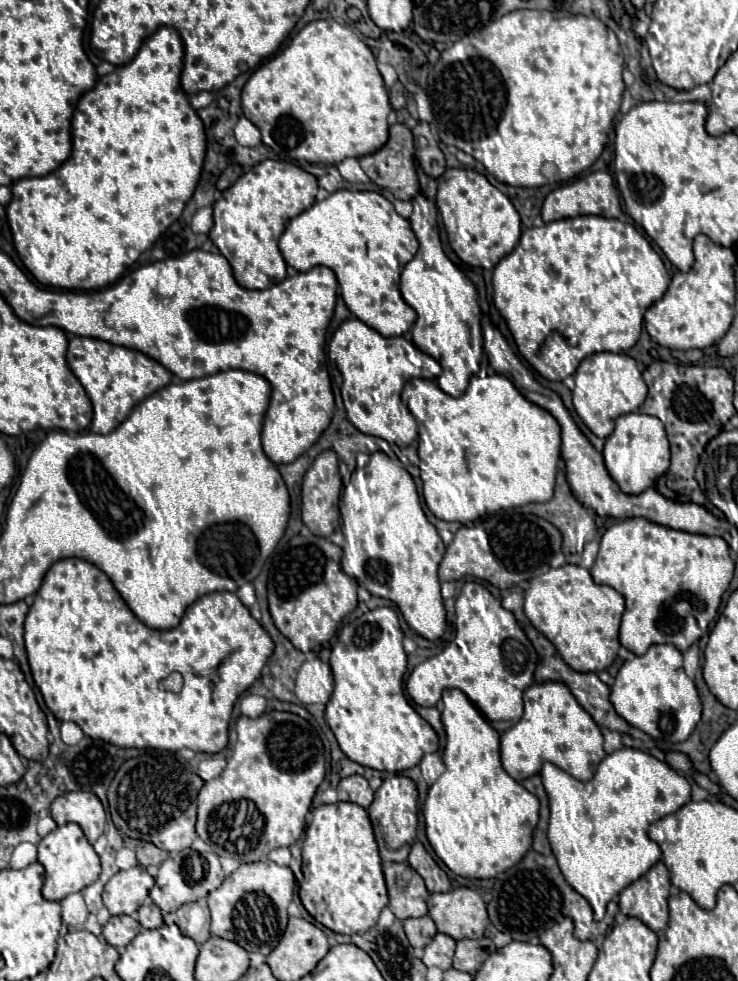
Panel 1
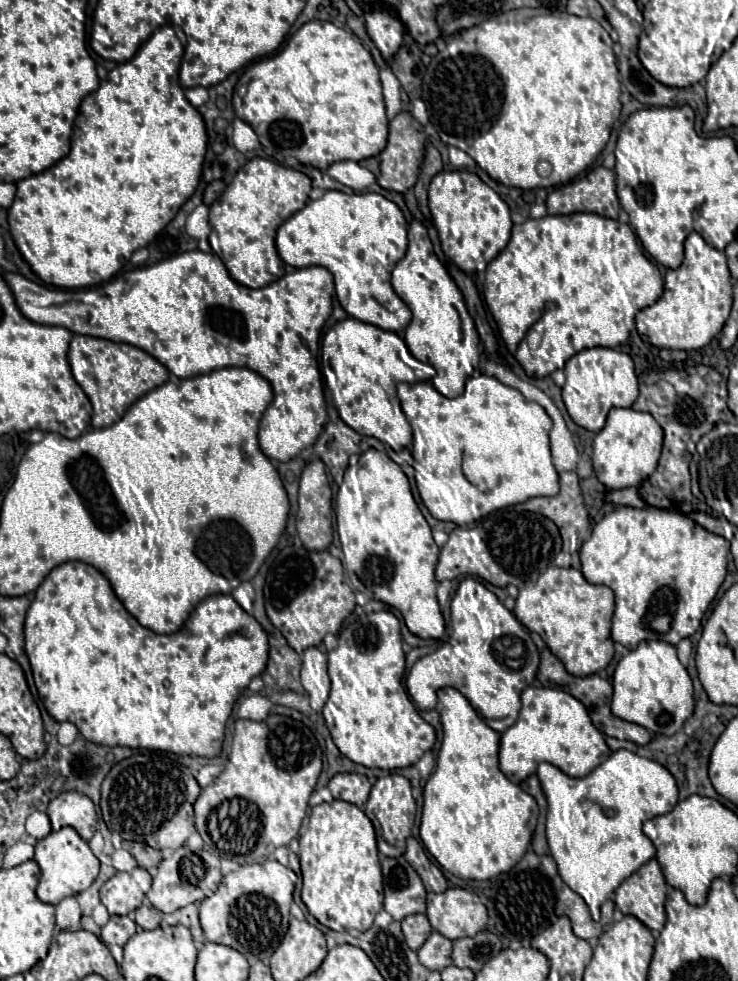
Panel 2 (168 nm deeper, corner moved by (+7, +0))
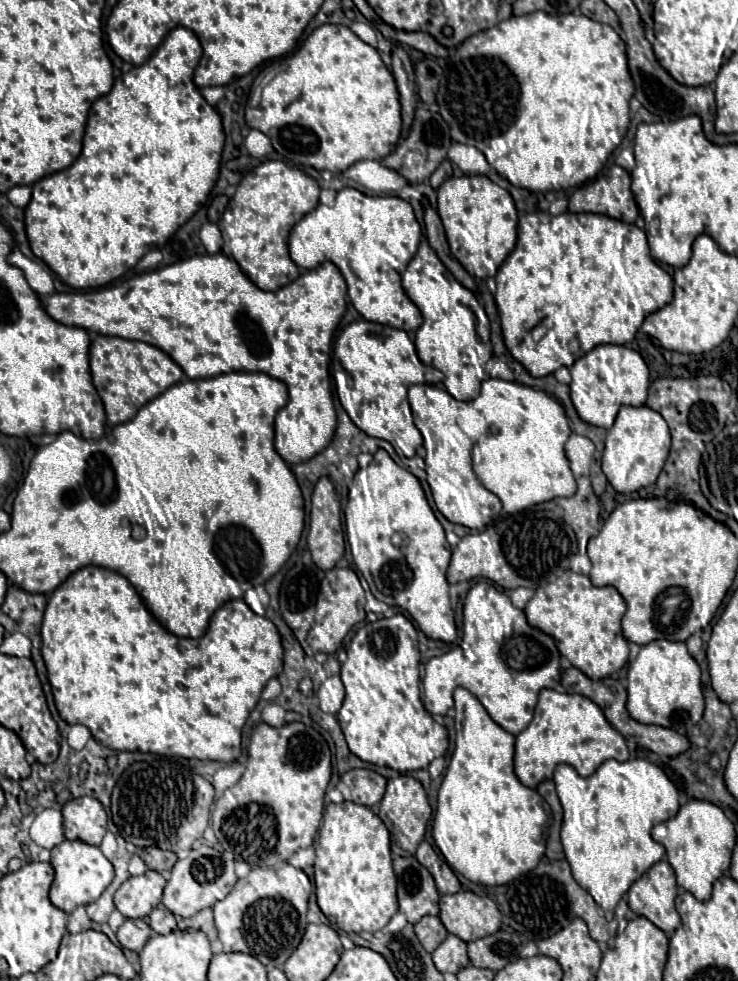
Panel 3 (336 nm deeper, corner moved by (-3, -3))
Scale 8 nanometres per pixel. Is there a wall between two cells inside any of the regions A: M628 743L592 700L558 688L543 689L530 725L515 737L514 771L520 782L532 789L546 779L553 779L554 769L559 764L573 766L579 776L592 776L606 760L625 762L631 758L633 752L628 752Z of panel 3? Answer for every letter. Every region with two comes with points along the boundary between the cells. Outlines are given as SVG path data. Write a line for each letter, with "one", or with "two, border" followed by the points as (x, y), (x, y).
A: one

